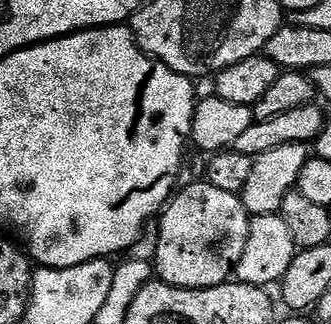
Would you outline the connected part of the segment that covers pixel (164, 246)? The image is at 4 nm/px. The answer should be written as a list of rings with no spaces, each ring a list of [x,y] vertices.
[[[200,182],[182,188],[172,195],[157,220],[159,241],[153,263],[158,279],[178,288],[212,288],[228,283],[241,254],[245,254],[253,217],[239,196],[217,190],[217,186]]]

